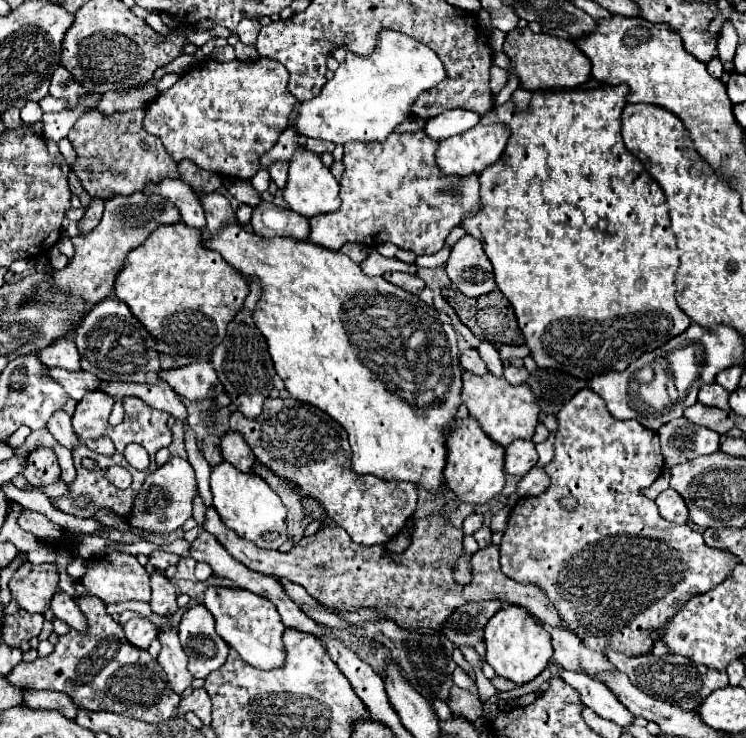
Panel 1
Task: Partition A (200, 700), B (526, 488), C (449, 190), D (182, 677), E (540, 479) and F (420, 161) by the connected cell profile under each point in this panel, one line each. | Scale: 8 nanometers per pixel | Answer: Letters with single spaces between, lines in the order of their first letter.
A
B E
C F
D

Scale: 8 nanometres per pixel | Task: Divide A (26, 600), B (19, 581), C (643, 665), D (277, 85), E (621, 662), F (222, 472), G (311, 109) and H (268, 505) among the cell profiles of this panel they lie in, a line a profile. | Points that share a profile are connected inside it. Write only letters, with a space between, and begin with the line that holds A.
A B
C E
D
F H
G

